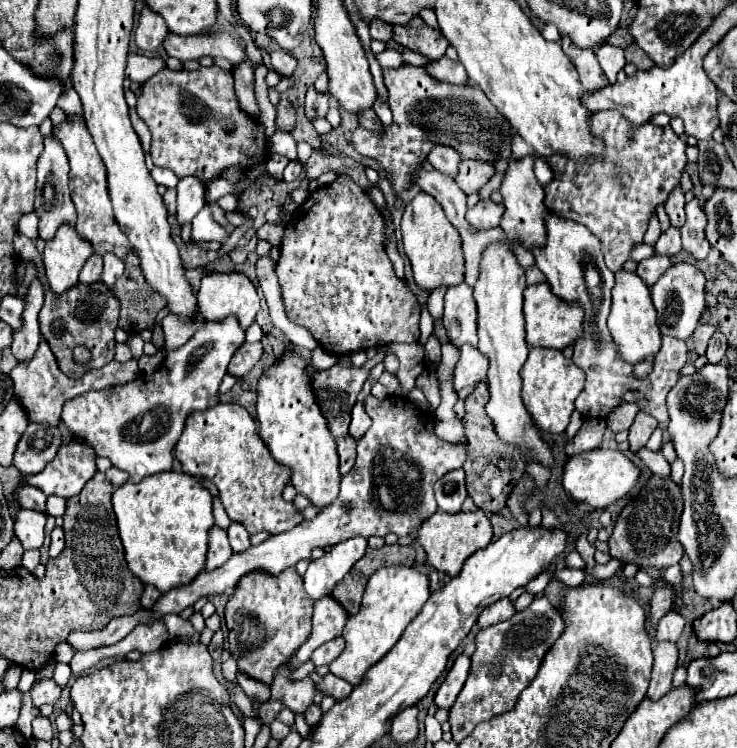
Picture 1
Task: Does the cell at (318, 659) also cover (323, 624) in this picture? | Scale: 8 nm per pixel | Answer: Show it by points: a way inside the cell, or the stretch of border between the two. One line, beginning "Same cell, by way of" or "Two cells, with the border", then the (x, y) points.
Two cells, with the border (310, 661), (312, 654), (320, 646), (322, 646), (322, 644), (325, 644), (326, 642), (329, 642), (330, 640), (338, 638), (338, 636), (342, 635)

